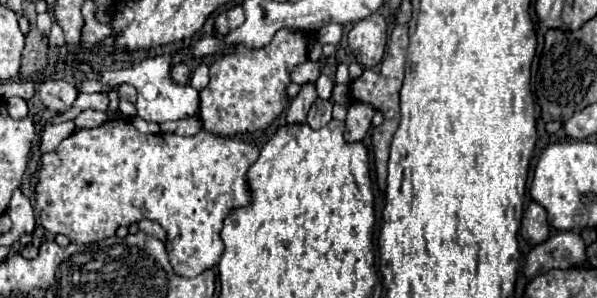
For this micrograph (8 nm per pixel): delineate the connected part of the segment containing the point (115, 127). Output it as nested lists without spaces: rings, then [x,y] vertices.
[[[110,119],[100,127],[68,135],[54,151],[40,157],[36,183],[38,219],[48,233],[62,233],[80,245],[112,237],[118,227],[128,227],[142,219],[158,221],[168,233],[166,249],[174,271],[182,277],[196,277],[222,257],[220,231],[228,211],[250,203],[246,171],[258,159],[258,153],[258,147],[236,137],[216,137],[206,131],[192,137],[174,133],[144,135],[126,119]]]

